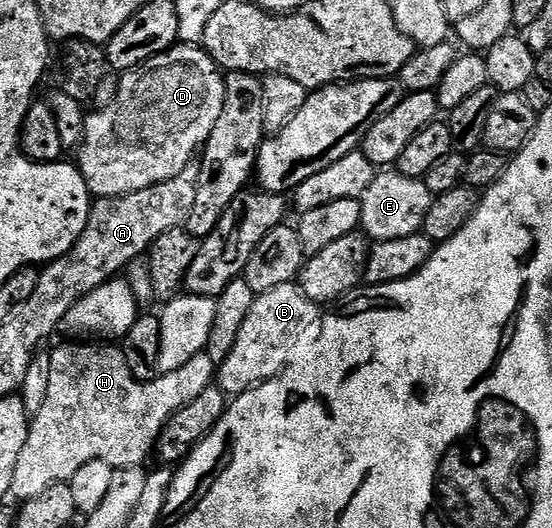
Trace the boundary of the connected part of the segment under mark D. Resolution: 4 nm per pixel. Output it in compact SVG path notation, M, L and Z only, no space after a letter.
M179 43L169 48L167 52L161 52L159 56L153 56L140 68L133 72L127 72L119 79L116 102L112 106L91 111L86 117L86 129L80 147L77 149L76 167L81 170L82 177L91 197L105 198L107 196L127 196L136 190L144 190L148 186L156 186L160 182L168 182L168 178L176 178L176 174L183 172L187 166L199 155L200 149L205 144L208 134L212 134L212 126L216 126L216 118L220 118L220 110L224 110L224 76L213 58L206 52L206 49L193 44Z

